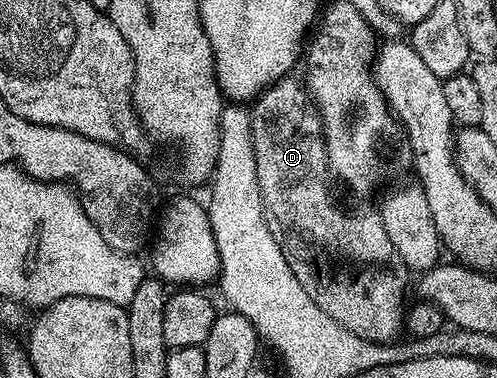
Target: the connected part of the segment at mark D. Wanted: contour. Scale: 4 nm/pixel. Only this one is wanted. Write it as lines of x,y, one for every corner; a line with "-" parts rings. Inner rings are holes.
287,75
259,93
253,98
250,109
252,147
256,151
256,179
268,231
272,231
272,239
280,243
280,255
284,255
284,263
288,263
292,275
300,279
300,287
304,287
304,291
308,291
314,302
328,311
336,323
348,327
348,331
360,335
360,339
396,342
403,332
404,314
408,308
408,270
396,247
392,247
388,231
384,231
381,212
345,209
334,202
330,194
331,178
326,163
326,140
322,137
322,117
314,108
305,84
292,78

